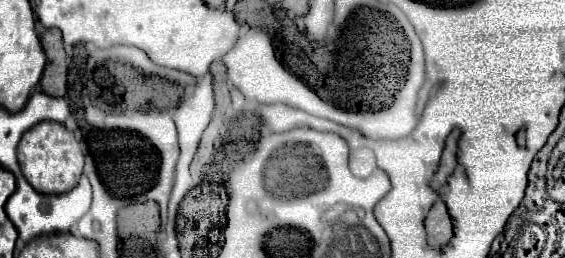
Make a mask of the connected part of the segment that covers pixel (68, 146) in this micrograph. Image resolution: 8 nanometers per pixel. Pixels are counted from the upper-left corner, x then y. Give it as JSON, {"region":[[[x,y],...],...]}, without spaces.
{"region":[[[41,122],[25,132],[19,142],[17,158],[23,170],[25,180],[39,194],[65,194],[69,192],[81,178],[83,172],[83,152],[73,132],[69,132],[63,124],[57,122]]]}

